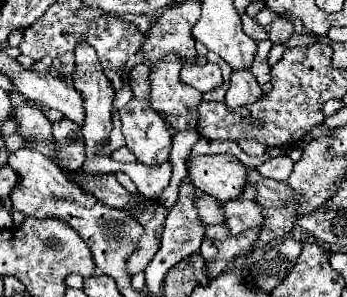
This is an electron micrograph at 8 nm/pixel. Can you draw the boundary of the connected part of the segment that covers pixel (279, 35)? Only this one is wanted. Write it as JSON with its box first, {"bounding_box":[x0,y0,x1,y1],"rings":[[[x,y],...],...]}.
{"bounding_box":[270,17,294,45],"rings":[[[278,17],[276,21],[270,23],[270,41],[274,45],[282,45],[282,43],[288,43],[288,39],[294,35],[294,23],[286,17]]]}

